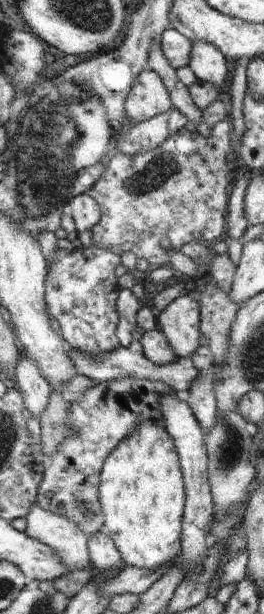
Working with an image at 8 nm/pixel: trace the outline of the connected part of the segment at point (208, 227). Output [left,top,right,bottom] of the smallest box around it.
[87,123,235,267]

